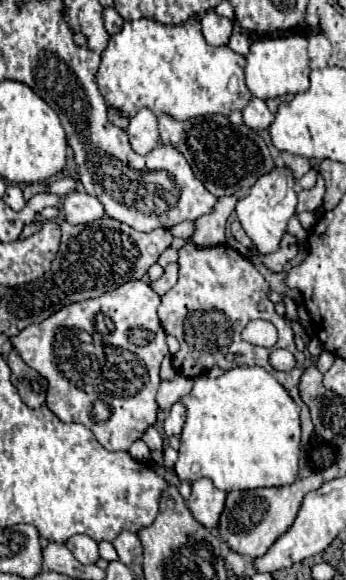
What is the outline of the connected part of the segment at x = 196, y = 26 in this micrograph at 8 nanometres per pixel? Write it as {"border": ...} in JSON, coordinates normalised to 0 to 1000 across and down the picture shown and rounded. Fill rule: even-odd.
{"border":[[[549,31],[526,45],[474,45],[439,34],[358,38],[347,59],[318,62],[306,86],[295,90],[295,107],[283,117],[283,148],[318,186],[347,186],[358,200],[387,200],[405,186],[434,186],[451,200],[491,197],[497,203],[543,207],[561,200],[642,197],[659,200],[676,190],[699,190],[728,162],[705,145],[705,110],[711,100],[671,90],[659,79],[607,79],[584,66],[578,38]]]}

